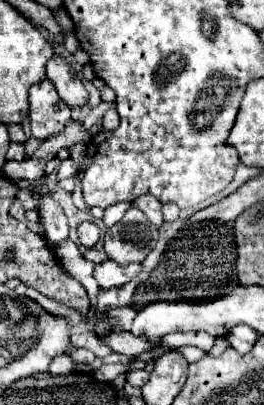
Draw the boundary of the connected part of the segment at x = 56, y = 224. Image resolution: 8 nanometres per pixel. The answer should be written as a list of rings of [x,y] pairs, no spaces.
[[[67,148],[61,149],[58,155],[46,163],[46,171],[40,179],[36,181],[26,181],[26,179],[20,179],[16,185],[18,189],[26,189],[26,191],[38,191],[40,193],[40,205],[38,205],[38,213],[40,213],[40,221],[44,225],[44,231],[46,231],[46,237],[52,241],[52,243],[60,243],[68,237],[68,219],[62,211],[62,207],[52,199],[52,195],[48,193],[48,187],[46,187],[46,179],[48,175],[54,171],[56,167],[56,160],[64,160],[70,156]]]

